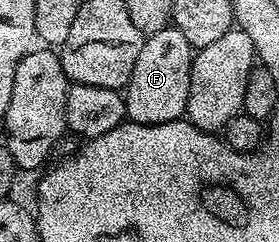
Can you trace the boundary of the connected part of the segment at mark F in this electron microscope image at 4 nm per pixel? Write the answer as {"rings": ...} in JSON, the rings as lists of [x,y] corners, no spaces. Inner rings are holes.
{"rings":[[[174,27],[157,31],[157,35],[146,38],[141,47],[141,55],[137,55],[137,63],[133,63],[133,75],[125,90],[127,117],[142,125],[160,125],[180,120],[187,112],[192,56],[193,50],[189,39],[185,39],[185,35],[181,35],[181,31]]]}

